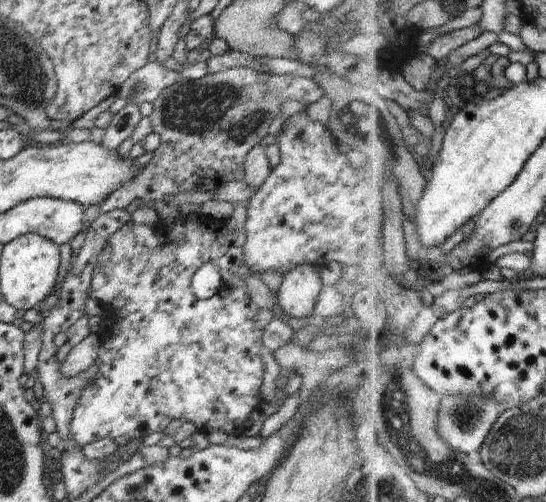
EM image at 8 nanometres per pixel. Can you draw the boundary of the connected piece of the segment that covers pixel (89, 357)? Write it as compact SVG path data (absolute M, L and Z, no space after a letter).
M90 333L82 342L74 345L61 365L65 377L75 377L95 364L100 344L98 334Z

